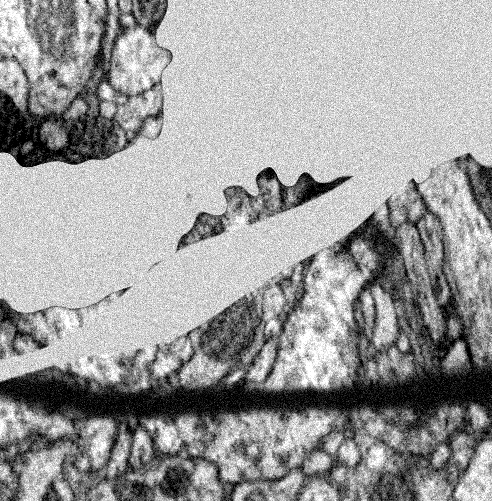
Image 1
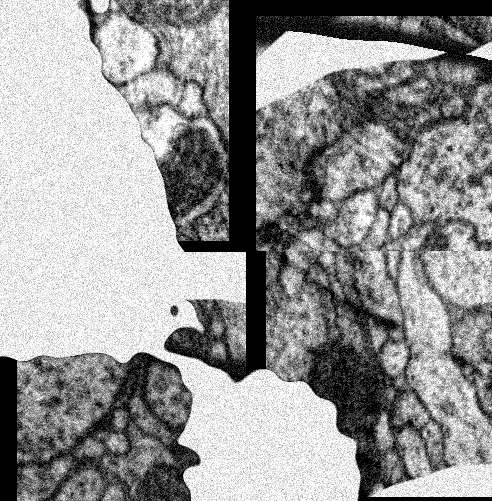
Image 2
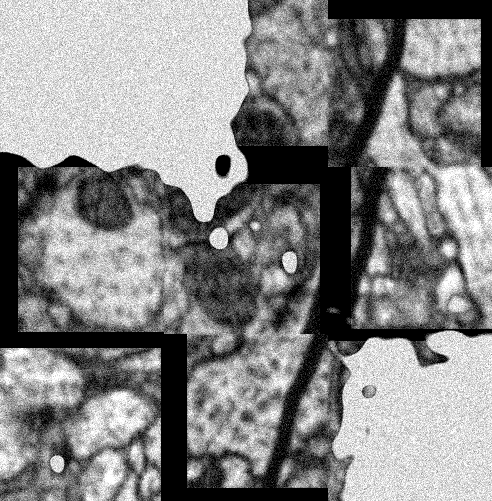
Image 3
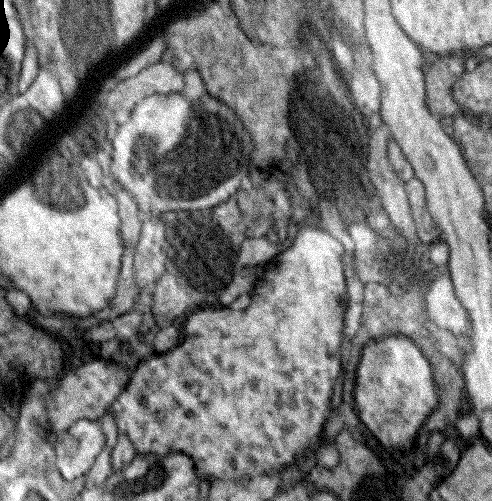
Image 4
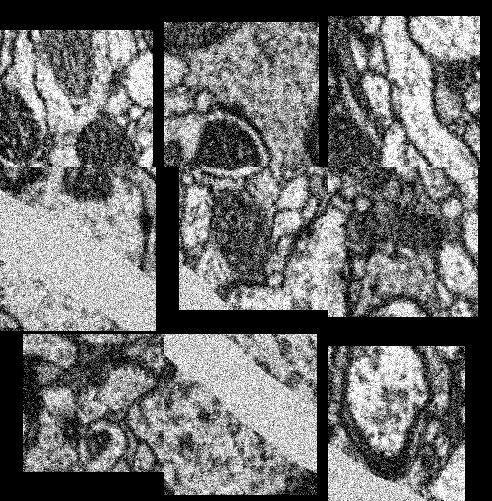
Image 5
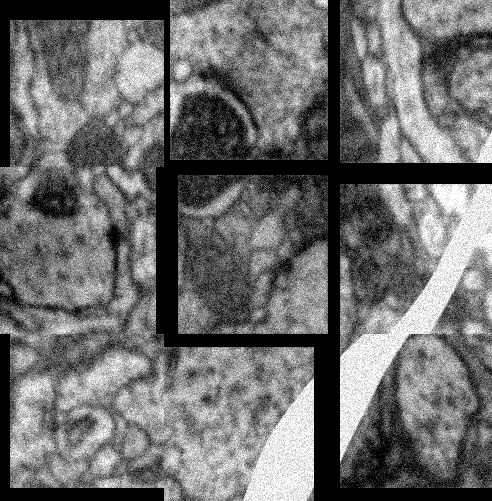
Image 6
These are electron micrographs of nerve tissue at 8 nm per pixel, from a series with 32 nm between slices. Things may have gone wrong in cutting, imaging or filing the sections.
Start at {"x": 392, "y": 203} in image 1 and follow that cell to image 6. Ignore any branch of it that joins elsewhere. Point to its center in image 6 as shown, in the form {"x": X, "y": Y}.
{"x": 415, "y": 188}

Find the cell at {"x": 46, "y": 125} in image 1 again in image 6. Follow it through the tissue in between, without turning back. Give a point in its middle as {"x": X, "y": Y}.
{"x": 53, "y": 166}

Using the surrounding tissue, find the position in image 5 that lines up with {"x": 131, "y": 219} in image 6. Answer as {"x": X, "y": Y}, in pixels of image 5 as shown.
{"x": 185, "y": 184}

